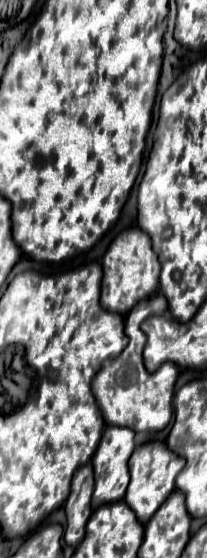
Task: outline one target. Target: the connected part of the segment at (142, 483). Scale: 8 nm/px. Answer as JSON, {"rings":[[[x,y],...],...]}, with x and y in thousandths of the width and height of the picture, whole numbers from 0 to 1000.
{"rings":[[[710,792],[691,799],[662,799],[652,810],[623,821],[623,842],[633,842],[633,864],[604,885],[614,907],[662,921],[662,932],[681,939],[720,935],[720,928],[758,918],[758,910],[797,900],[797,892],[845,875],[845,857],[894,835],[894,824],[826,810],[797,792]]]}

